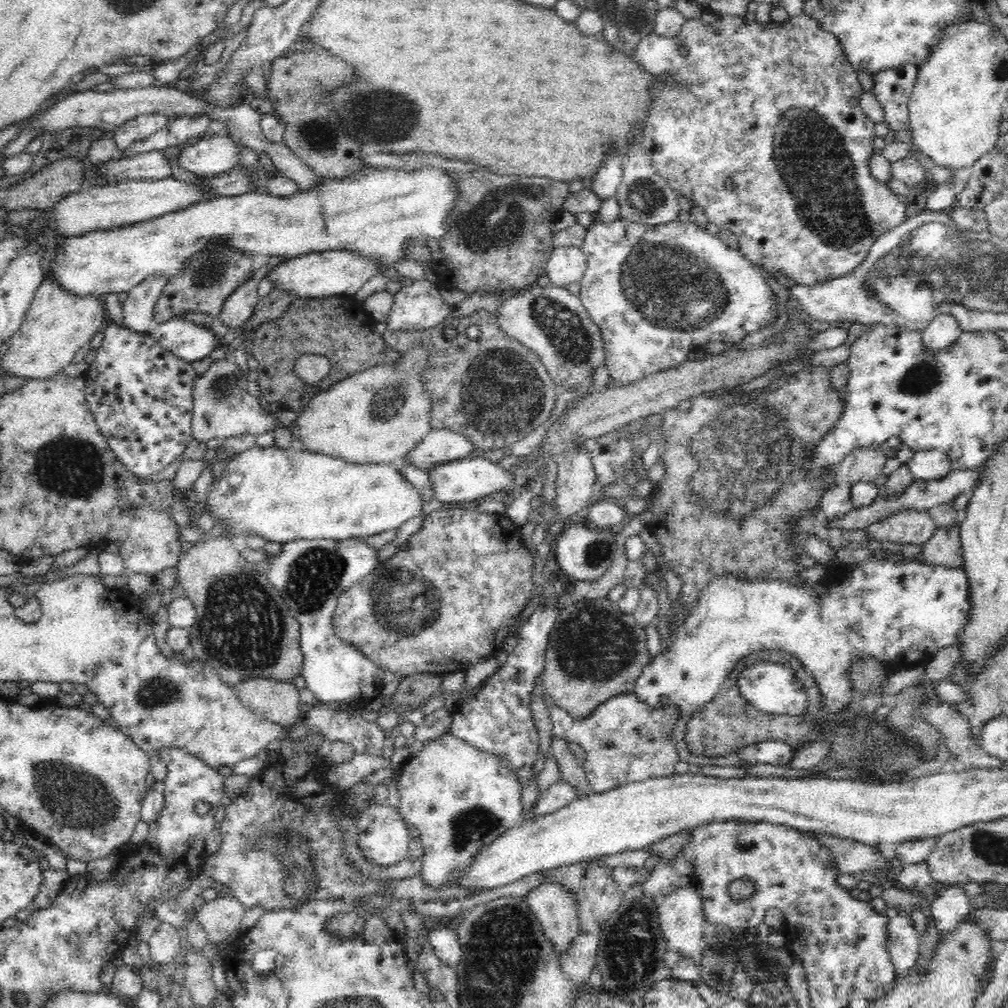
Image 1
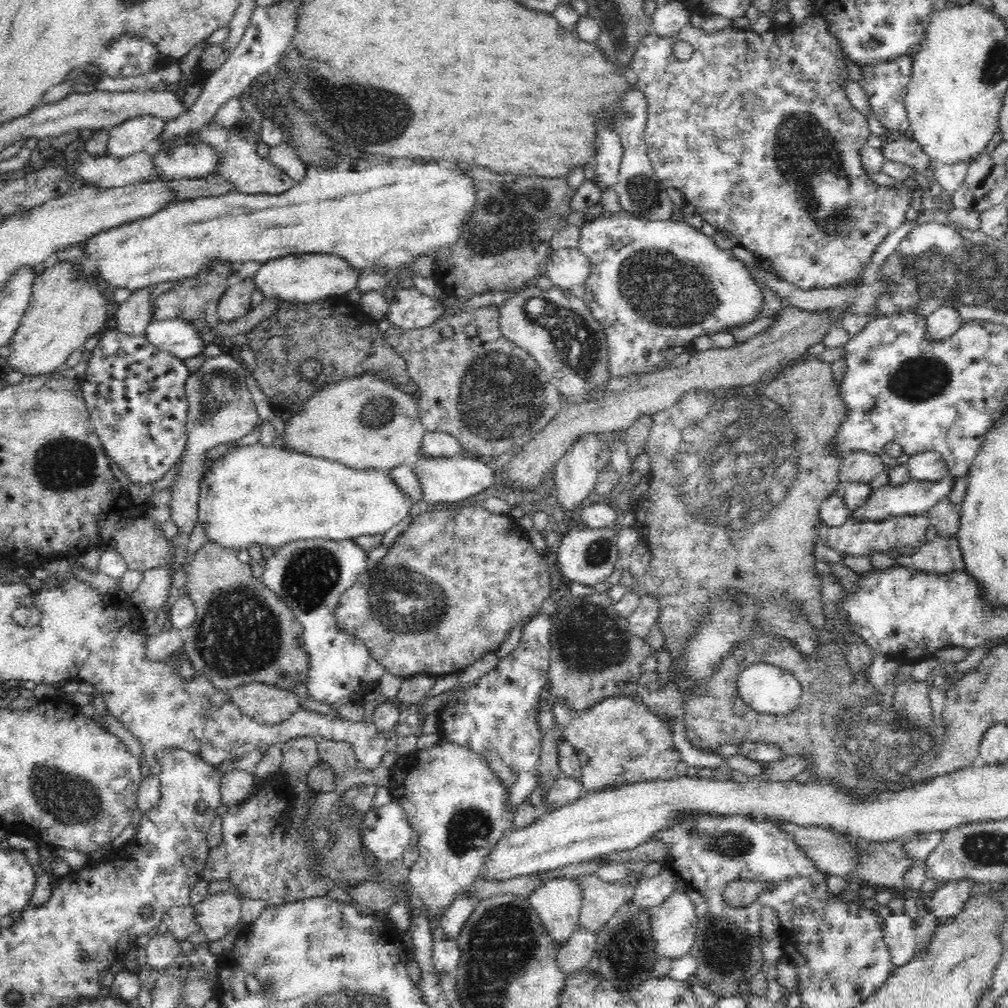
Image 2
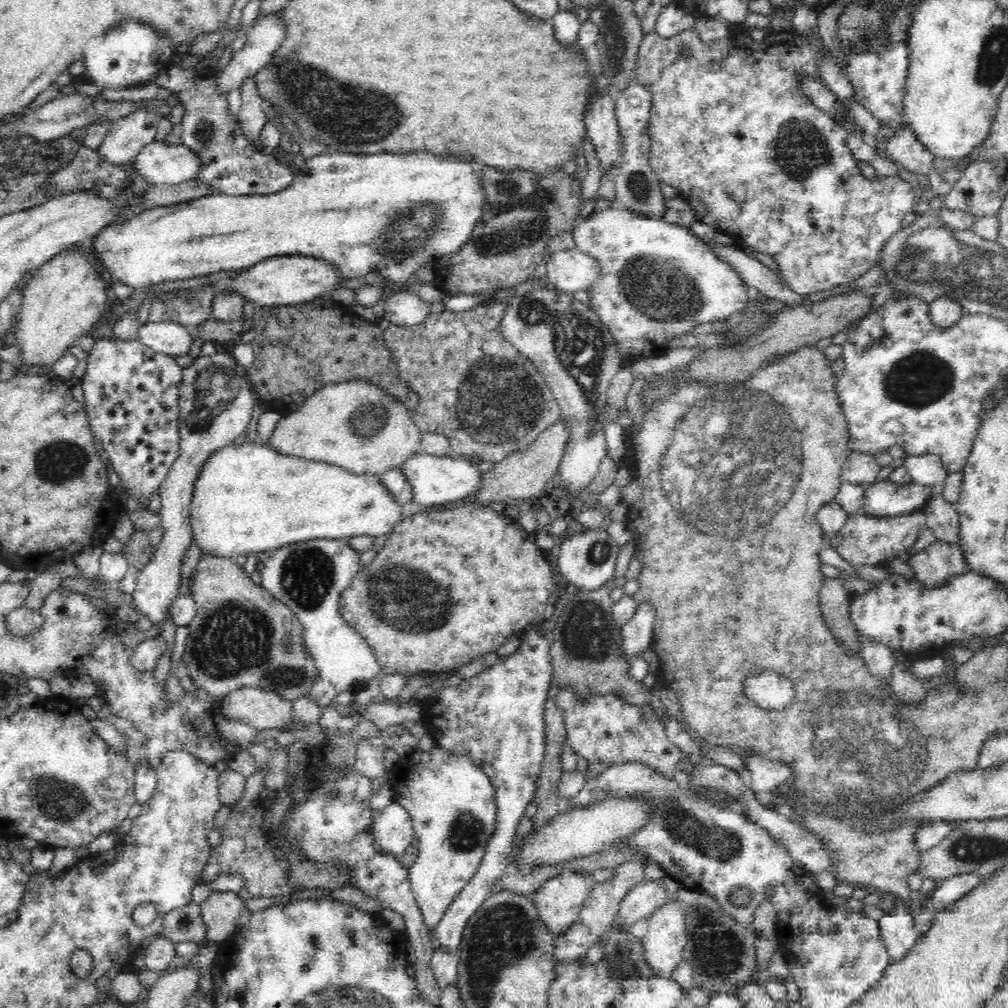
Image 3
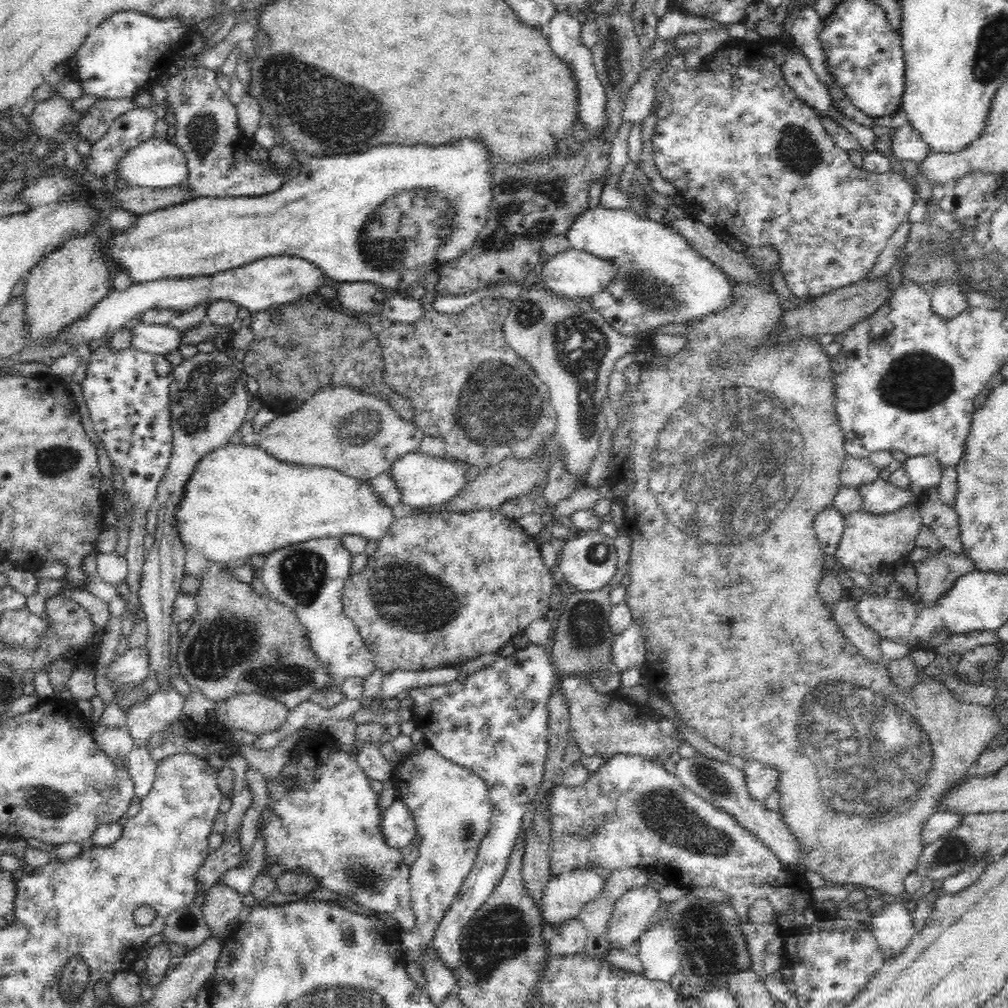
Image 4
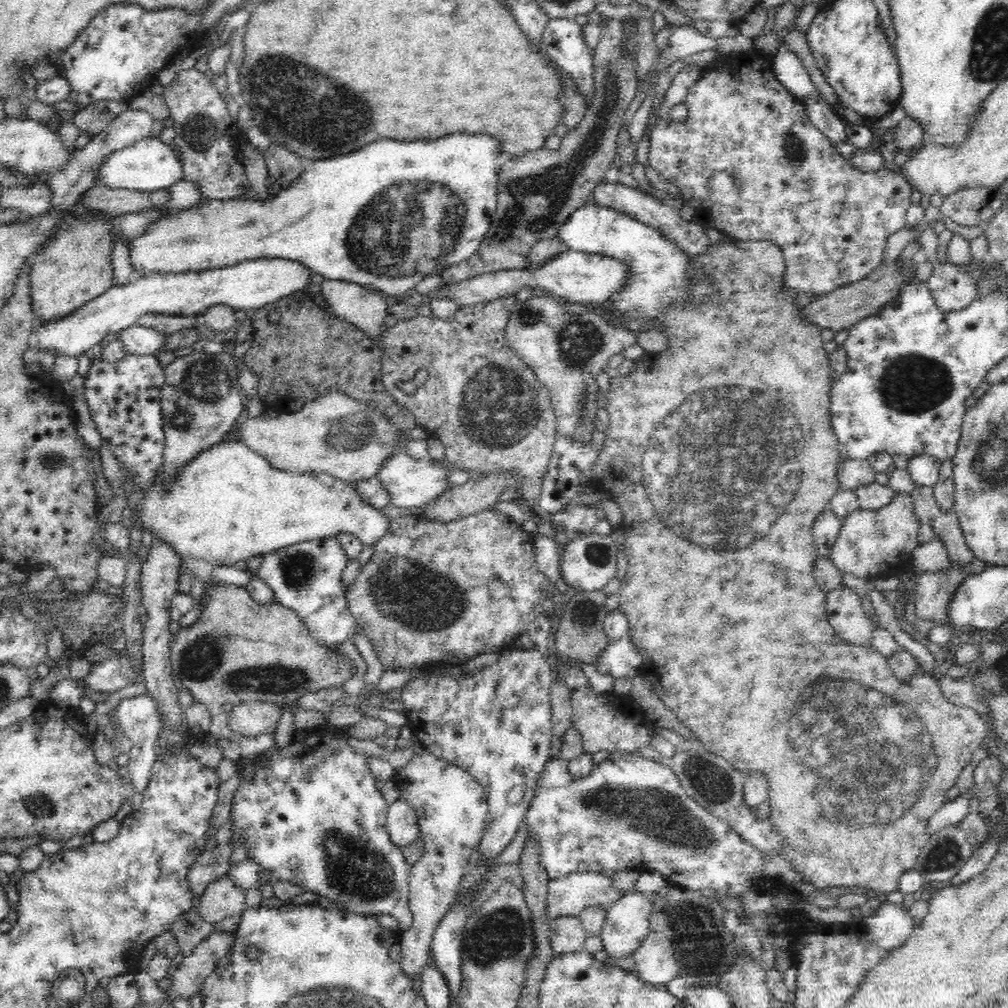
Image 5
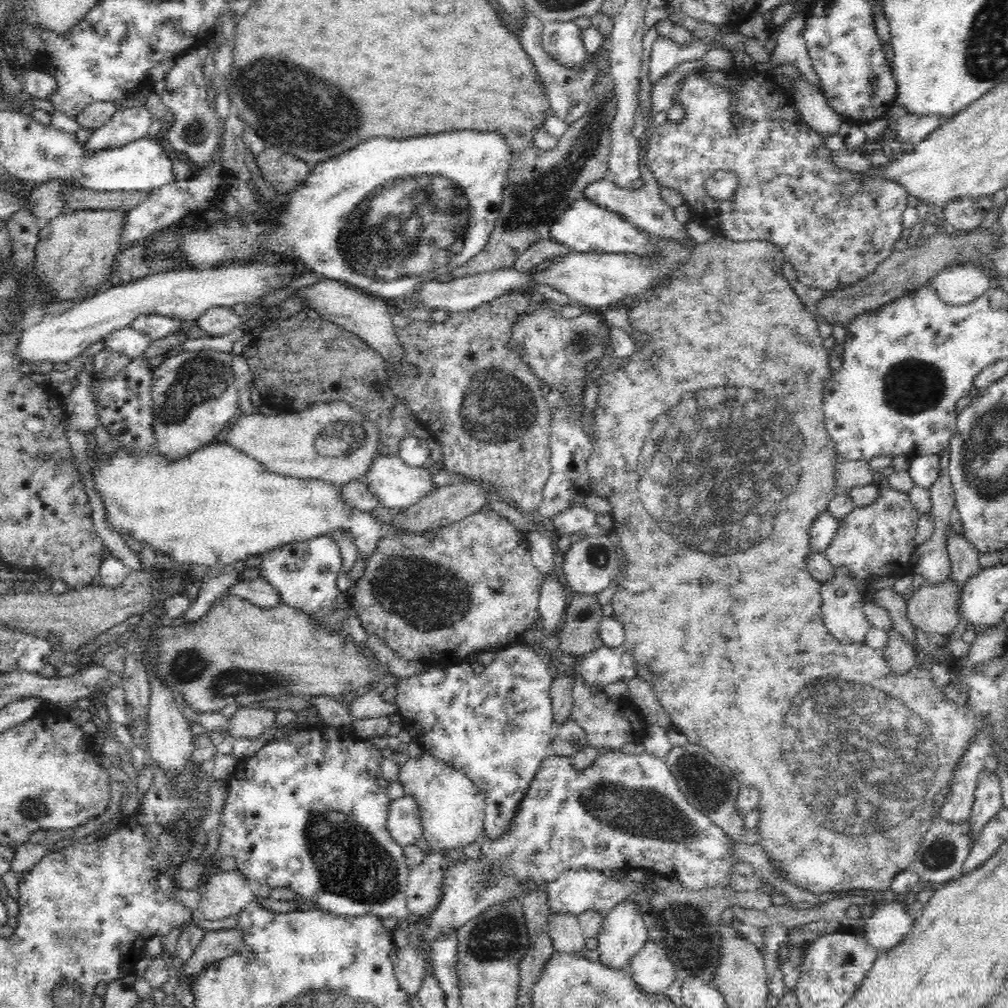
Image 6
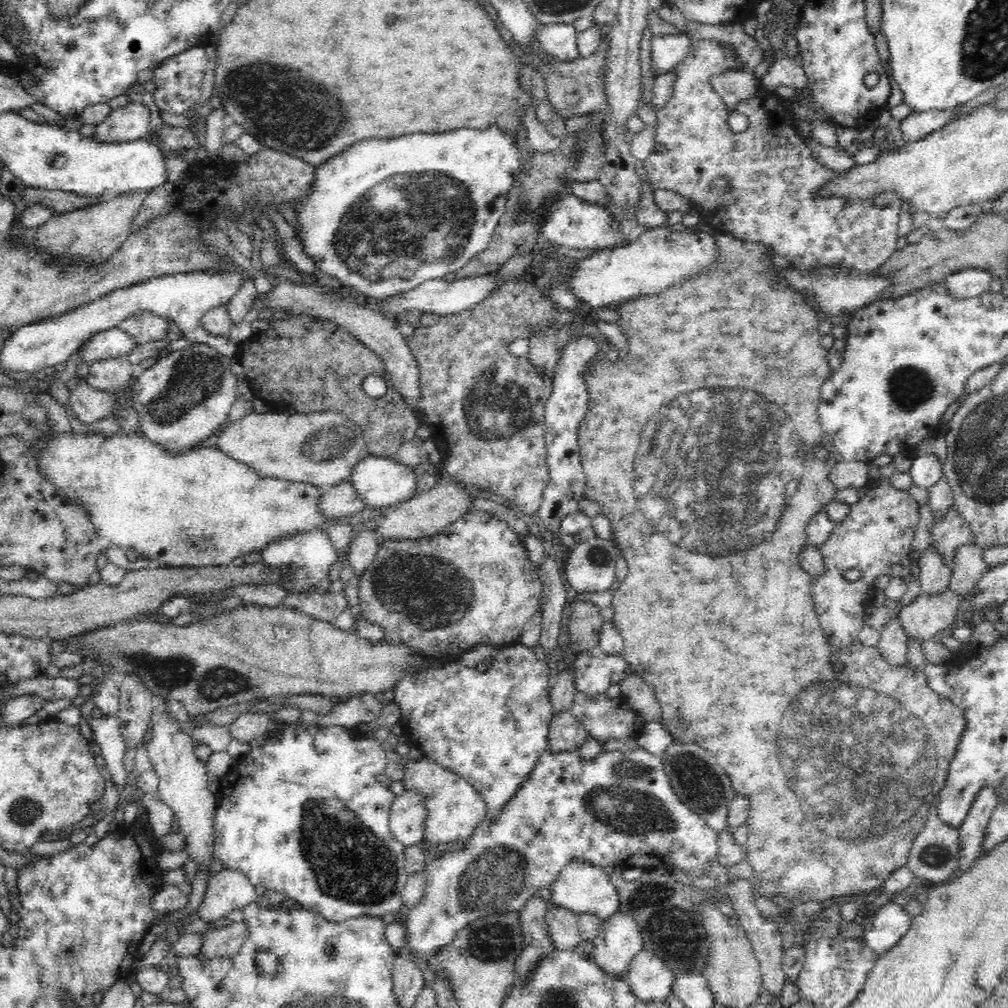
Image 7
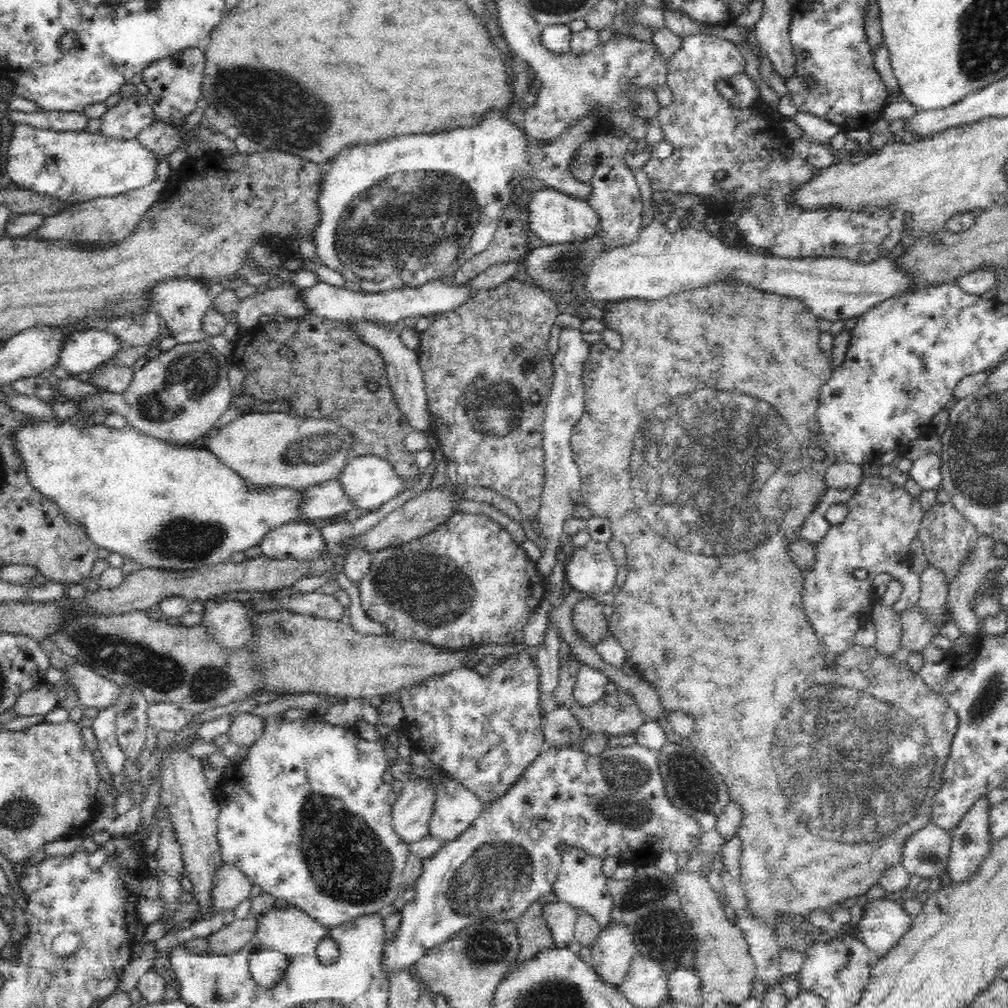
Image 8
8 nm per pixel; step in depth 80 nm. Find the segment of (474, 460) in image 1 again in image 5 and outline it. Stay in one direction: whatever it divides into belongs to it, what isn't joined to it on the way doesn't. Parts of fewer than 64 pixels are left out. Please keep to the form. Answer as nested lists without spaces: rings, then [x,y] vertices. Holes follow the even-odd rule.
[[[406,451],[395,453],[386,460],[380,475],[386,489],[392,493],[392,504],[396,507],[422,508],[432,502],[436,502],[440,496],[444,496],[452,484],[450,484],[450,469],[446,463],[434,461],[428,456],[424,458],[412,458]]]

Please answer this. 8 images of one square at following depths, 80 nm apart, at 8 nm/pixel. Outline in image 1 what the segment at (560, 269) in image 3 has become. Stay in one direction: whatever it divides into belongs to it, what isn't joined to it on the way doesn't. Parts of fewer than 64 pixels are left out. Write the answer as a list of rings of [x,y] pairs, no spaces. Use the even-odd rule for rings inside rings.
[[[578,245],[553,247],[544,261],[544,273],[557,287],[568,287],[572,282],[579,282],[586,269],[587,256]]]

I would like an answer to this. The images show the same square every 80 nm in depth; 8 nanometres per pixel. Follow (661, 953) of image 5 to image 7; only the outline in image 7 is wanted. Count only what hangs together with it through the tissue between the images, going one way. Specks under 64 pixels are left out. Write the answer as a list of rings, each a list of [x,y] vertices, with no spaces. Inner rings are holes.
[[[642,949],[624,974],[632,991],[643,1001],[666,1000],[673,988],[675,974],[656,950]]]

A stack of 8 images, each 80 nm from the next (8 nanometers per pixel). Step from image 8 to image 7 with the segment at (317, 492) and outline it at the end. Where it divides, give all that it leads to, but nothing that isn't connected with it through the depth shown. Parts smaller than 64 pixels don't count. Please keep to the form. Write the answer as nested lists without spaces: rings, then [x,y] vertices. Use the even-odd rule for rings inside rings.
[[[350,481],[336,486],[323,487],[322,504],[320,509],[326,511],[330,517],[346,517],[356,512],[366,511],[366,501]]]

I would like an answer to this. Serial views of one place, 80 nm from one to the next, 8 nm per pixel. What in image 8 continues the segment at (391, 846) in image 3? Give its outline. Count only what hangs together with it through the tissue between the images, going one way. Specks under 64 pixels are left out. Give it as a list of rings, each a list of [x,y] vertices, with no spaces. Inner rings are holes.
[[[406,780],[394,801],[391,825],[402,842],[412,844],[429,834],[435,790],[427,780]]]

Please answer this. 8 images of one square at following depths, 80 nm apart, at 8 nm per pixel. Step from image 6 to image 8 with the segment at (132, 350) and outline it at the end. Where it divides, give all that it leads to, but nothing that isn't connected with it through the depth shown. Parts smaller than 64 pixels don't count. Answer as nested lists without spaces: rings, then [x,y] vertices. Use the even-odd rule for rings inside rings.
[[[91,329],[83,331],[66,342],[58,364],[70,375],[90,372],[94,367],[108,362],[126,346],[112,332]]]

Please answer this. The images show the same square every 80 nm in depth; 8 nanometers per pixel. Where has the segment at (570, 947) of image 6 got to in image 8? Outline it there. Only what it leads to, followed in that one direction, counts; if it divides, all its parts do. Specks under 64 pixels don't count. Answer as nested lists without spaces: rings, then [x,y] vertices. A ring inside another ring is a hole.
[[[553,899],[543,900],[542,906],[544,906],[544,920],[554,939],[555,948],[566,948],[568,944],[572,944],[575,941],[577,918],[580,912],[566,903],[559,903]]]

